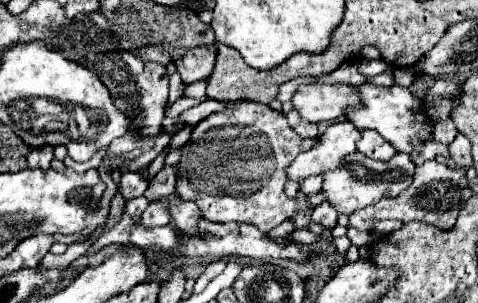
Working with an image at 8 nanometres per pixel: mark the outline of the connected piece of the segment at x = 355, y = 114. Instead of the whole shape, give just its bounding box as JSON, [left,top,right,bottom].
[345,84,431,152]

